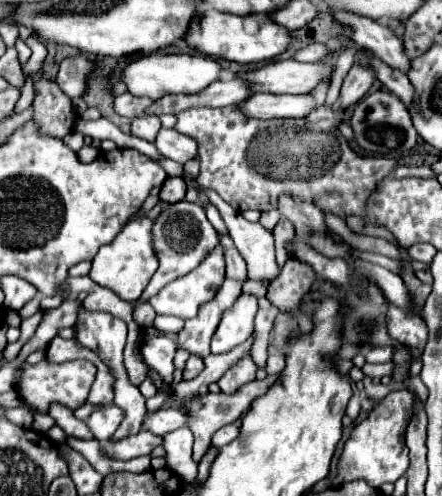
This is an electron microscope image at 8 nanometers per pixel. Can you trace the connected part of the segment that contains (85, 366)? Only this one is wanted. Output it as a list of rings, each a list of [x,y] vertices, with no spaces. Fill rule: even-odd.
[[[41,360],[39,364],[25,362],[21,368],[19,382],[17,382],[17,390],[19,390],[19,396],[29,406],[33,406],[39,414],[49,414],[51,404],[61,404],[69,410],[75,410],[87,402],[89,388],[95,380],[95,372],[97,368],[89,360],[71,360],[71,362],[61,362],[61,364],[55,364],[49,360]]]

